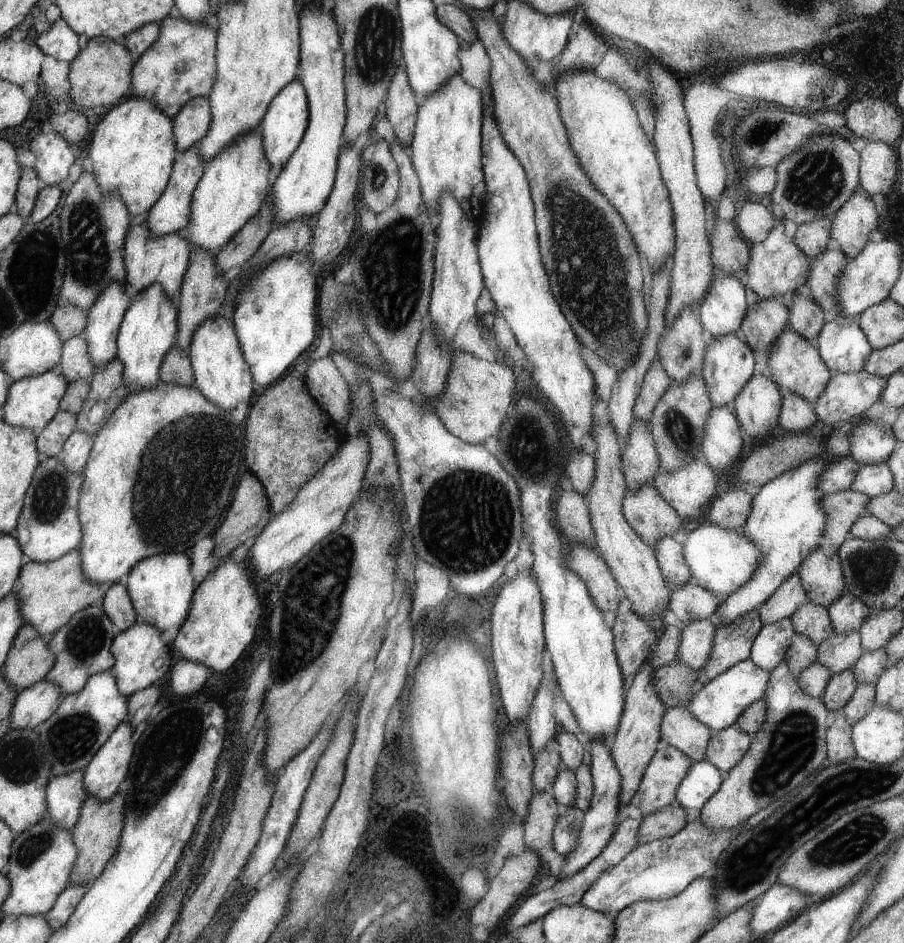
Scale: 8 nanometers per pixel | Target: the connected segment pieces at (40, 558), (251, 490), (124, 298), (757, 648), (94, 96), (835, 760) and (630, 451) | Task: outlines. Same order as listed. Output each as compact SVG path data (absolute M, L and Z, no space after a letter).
M48 457L38 463L26 491L20 522L14 534L19 538L23 554L37 563L52 562L76 549L83 542L79 498L82 496L83 475L72 472L64 461Z
M252 472L244 474L236 488L234 500L229 504L224 522L212 534L215 542L213 555L217 559L226 559L234 548L240 547L243 542L254 538L254 536L257 537L271 518L272 515L269 513L269 500L261 482Z
M114 281L103 290L95 304L87 310L84 336L89 344L91 361L97 370L117 356L117 334L134 292L126 282Z
M790 617L764 625L755 636L749 658L760 668L773 671L784 660L797 634Z
M106 37L89 39L86 48L69 64L69 96L78 106L116 106L130 92L132 58L128 50Z
M836 712L827 734L829 765L837 765L857 756L851 739L851 728L852 724L843 712Z
M635 420L622 454L628 491L639 491L644 485L655 481L655 476L660 472L659 453L646 423Z

